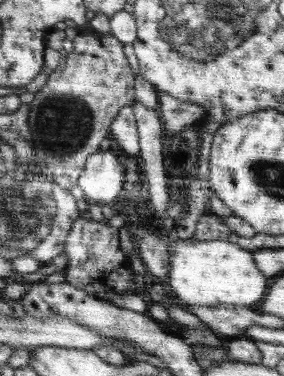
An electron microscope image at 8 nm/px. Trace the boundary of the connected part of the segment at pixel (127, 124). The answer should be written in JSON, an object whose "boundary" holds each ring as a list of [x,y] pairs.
{"boundary":[[[123,108],[119,116],[115,118],[111,134],[115,136],[117,144],[132,157],[141,155],[141,141],[138,136],[138,122],[134,116],[134,108]]]}

